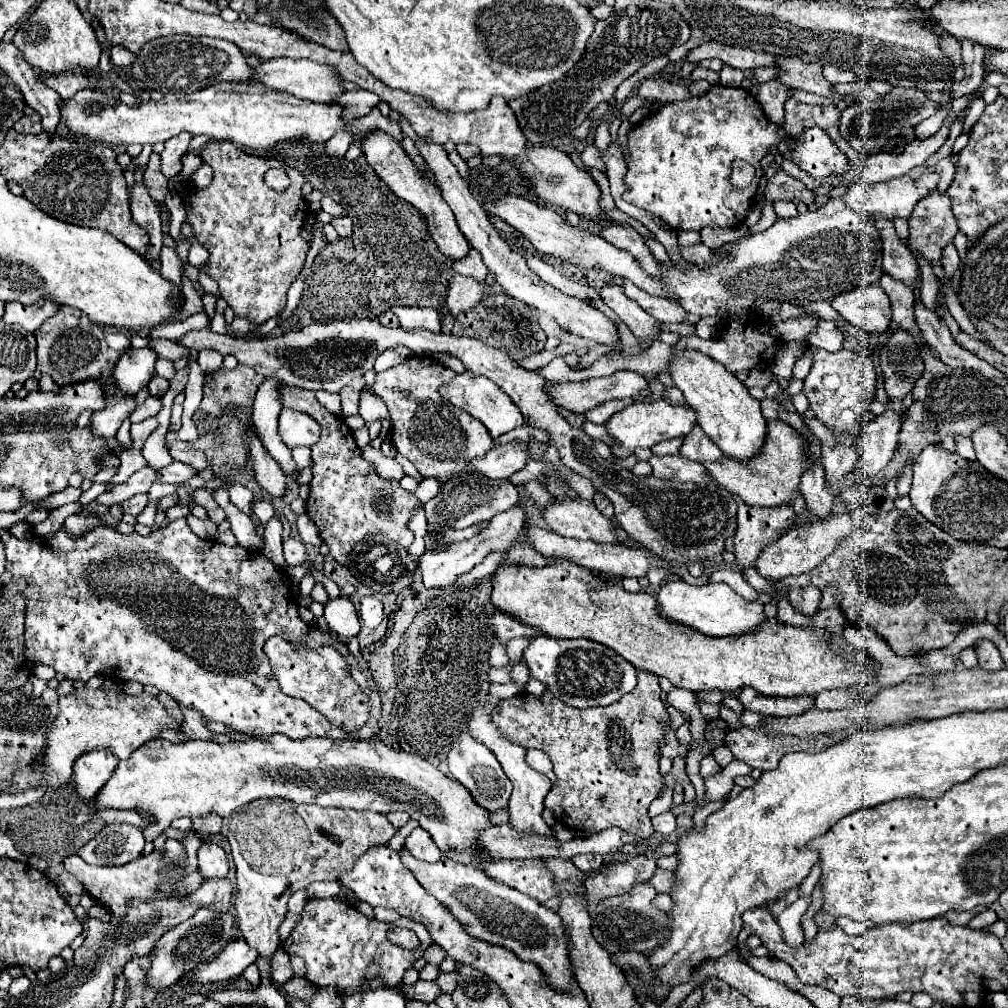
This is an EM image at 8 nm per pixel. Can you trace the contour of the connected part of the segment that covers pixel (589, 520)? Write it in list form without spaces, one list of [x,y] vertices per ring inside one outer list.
[[[555,501],[545,507],[543,517],[549,523],[549,527],[563,537],[623,545],[617,537],[617,527],[607,517],[603,517],[591,501]]]

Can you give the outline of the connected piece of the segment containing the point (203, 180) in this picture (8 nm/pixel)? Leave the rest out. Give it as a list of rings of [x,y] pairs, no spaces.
[[[205,163],[191,175],[191,183],[195,189],[205,189],[211,183],[211,177],[213,177],[213,169]]]

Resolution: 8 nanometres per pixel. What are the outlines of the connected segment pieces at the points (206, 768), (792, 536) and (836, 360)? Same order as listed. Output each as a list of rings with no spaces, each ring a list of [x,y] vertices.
[[[285,735],[251,739],[247,743],[171,743],[167,739],[153,739],[133,751],[129,759],[117,763],[111,779],[89,805],[97,811],[129,809],[151,813],[157,823],[143,831],[145,841],[151,842],[156,838],[148,836],[157,836],[157,828],[167,829],[177,817],[195,819],[207,813],[231,817],[233,811],[261,797],[281,797],[295,803],[375,811],[383,815],[389,811],[405,811],[411,819],[419,821],[443,853],[475,853],[479,855],[477,867],[495,861],[479,845],[479,833],[491,827],[491,813],[477,805],[463,785],[443,775],[429,761],[405,751],[393,751],[379,739],[293,741]]]
[[[849,513],[833,515],[831,519],[823,523],[813,521],[813,523],[797,525],[787,535],[783,535],[781,541],[763,549],[763,553],[759,555],[759,561],[755,561],[755,569],[759,571],[761,577],[773,579],[773,581],[789,577],[789,575],[801,575],[805,571],[815,569],[841,543],[841,539],[851,535],[853,531],[857,531],[857,521]]]
[[[807,345],[803,355],[807,355],[809,351],[813,355],[813,365],[805,379],[803,395],[809,399],[815,417],[823,421],[827,427],[833,427],[835,433],[853,431],[855,419],[859,419],[867,411],[877,391],[877,373],[873,361],[869,357],[859,357],[855,351],[829,353],[811,345]]]

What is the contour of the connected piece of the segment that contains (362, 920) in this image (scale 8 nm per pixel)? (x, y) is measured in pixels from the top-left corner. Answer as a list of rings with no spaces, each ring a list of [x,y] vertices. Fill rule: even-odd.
[[[331,897],[331,899],[309,899],[307,905],[305,905],[305,917],[299,921],[299,925],[291,931],[291,935],[281,943],[283,951],[289,953],[289,955],[297,955],[305,961],[307,965],[307,981],[311,981],[315,987],[321,987],[321,989],[335,989],[339,993],[345,993],[349,989],[359,989],[363,991],[365,989],[379,989],[379,987],[397,987],[401,985],[403,981],[403,973],[407,969],[413,967],[413,963],[417,959],[423,957],[423,953],[433,945],[431,941],[431,935],[427,933],[427,929],[411,919],[405,919],[405,917],[399,917],[395,923],[381,923],[377,919],[367,919],[363,913],[359,913],[355,907],[351,907],[349,903],[337,899],[337,897]],[[393,927],[405,927],[405,929],[411,929],[417,933],[419,937],[419,947],[415,949],[403,949],[399,945],[395,945],[389,937],[387,937],[387,931],[391,931]],[[371,963],[379,963],[379,975],[375,975],[373,979],[365,979],[365,973],[367,973],[367,967]]]

